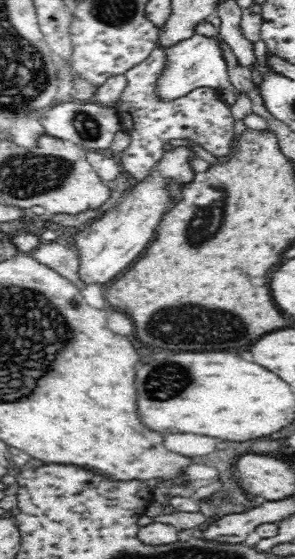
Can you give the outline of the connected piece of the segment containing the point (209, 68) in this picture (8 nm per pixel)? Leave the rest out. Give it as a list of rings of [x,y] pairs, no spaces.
[[[195,34],[190,38],[172,43],[166,48],[163,47],[166,62],[156,81],[156,98],[163,103],[175,101],[183,95],[187,95],[190,91],[199,87],[212,87],[218,91],[221,89],[229,89],[235,94],[239,93],[239,89],[229,81],[227,75],[226,63],[224,57],[219,51],[218,45],[214,39],[203,37]]]

